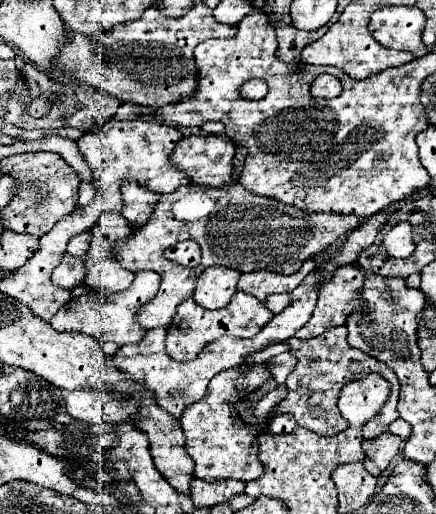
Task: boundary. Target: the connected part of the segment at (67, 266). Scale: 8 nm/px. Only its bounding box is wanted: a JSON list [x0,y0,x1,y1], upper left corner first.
[53,254,85,288]

